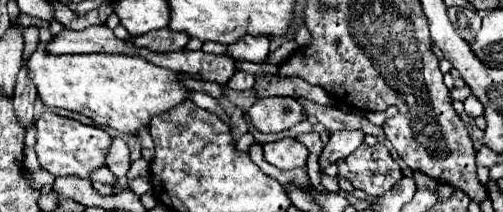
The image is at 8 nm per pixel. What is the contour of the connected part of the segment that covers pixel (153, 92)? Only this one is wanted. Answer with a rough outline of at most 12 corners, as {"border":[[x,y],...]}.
{"border":[[120,53],[26,63],[46,107],[136,135],[188,99],[180,75]]}

